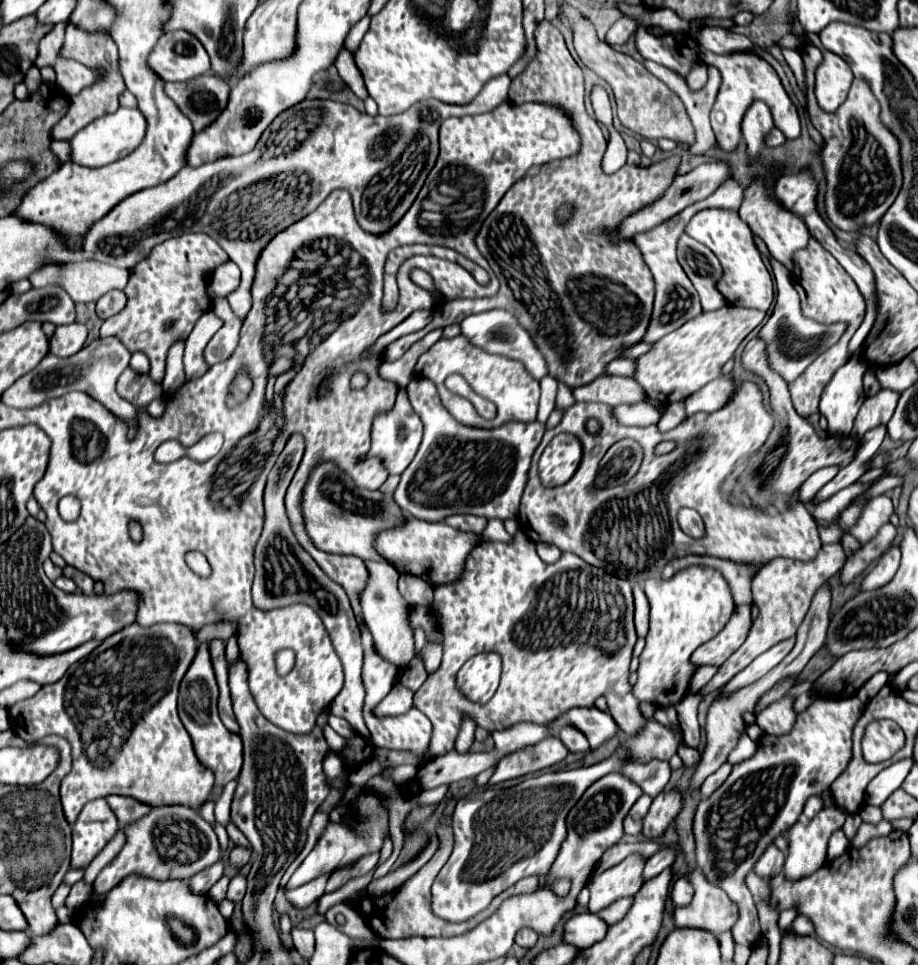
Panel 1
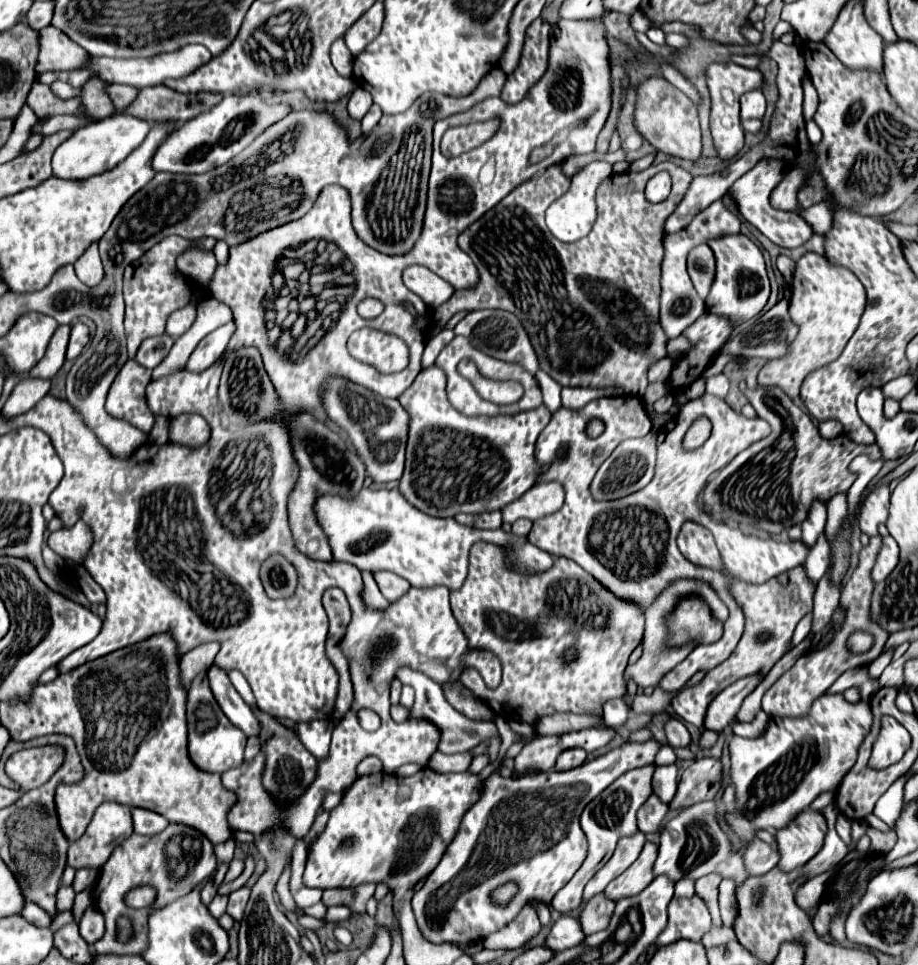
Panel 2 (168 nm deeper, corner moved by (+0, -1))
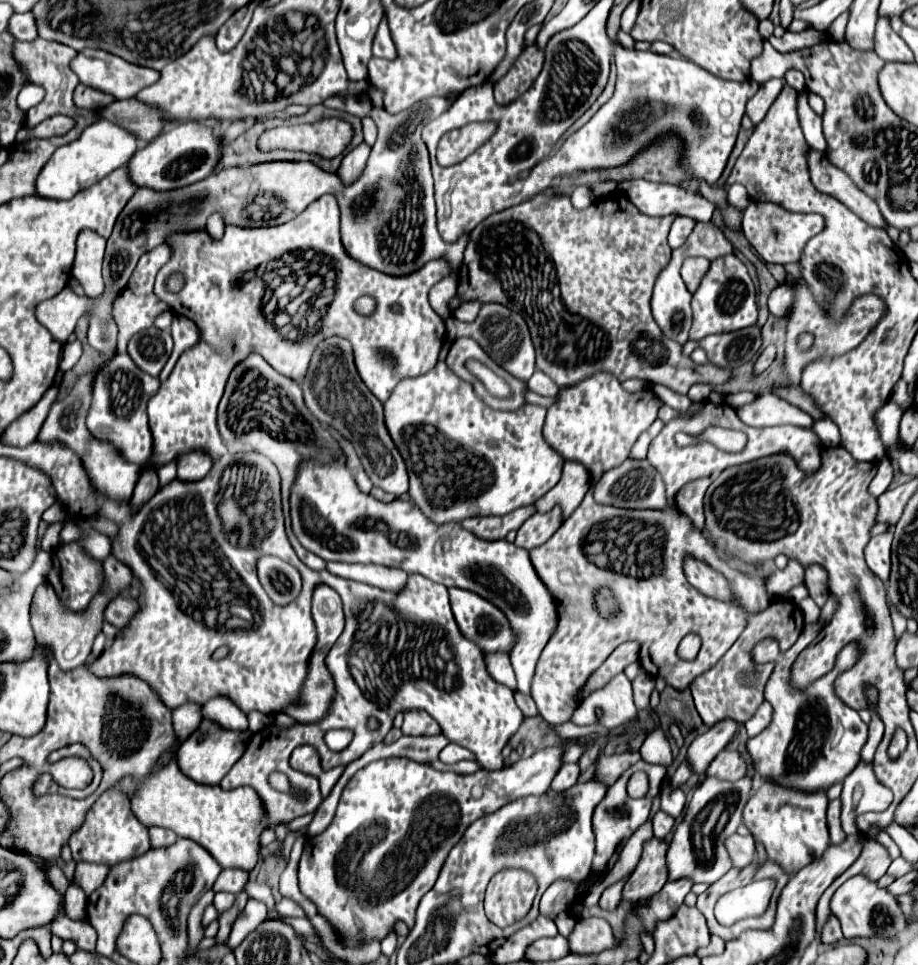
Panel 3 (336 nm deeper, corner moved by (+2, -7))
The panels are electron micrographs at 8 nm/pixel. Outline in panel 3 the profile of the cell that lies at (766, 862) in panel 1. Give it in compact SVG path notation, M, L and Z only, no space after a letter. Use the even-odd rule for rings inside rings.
M731 835L731 839L727 839L725 843L727 853L731 855L731 861L735 867L743 867L749 865L755 859L755 843L753 837L741 837L741 835Z

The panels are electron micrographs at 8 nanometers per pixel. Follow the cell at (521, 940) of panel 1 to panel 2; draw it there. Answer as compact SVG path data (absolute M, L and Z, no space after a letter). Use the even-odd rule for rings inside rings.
M525 905L523 911L497 933L491 933L483 939L485 949L517 949L531 941L541 931L541 923L533 911L533 907Z

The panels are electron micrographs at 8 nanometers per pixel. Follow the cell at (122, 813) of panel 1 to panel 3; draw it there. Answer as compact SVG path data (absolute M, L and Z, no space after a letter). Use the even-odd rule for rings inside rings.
M151 827L149 835L151 835L151 845L153 847L169 847L171 843L177 841L177 835L173 831L161 829L161 827Z

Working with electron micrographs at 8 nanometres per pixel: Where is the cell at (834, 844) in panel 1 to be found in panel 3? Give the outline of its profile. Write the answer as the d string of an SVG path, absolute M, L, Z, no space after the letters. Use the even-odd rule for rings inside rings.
M859 761L859 765L843 781L841 801L843 801L843 811L841 811L843 831L847 835L857 835L855 817L867 811L885 811L891 805L893 795L875 777L873 763Z

